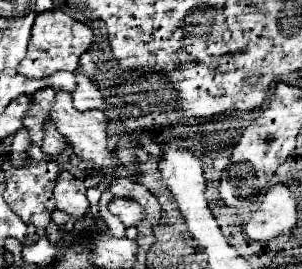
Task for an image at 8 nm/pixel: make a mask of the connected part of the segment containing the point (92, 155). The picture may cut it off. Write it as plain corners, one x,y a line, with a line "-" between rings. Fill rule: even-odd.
57,91
55,103
51,105
47,117
49,117
49,121
55,123
57,131
67,139
67,143
73,147
73,151
75,151
79,157
91,161
97,171
105,173
105,175
107,175
107,181
113,181
113,179
121,177
123,167
121,167
119,161
107,151
107,123
105,123
105,117
103,117
101,111
77,111
77,109
73,107
71,93
69,93
69,91

